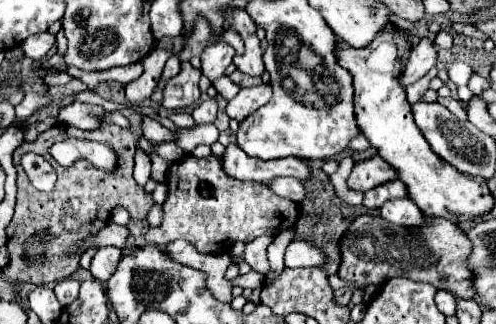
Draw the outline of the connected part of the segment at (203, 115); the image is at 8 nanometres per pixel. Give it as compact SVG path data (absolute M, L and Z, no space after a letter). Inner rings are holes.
M208 98L206 102L198 104L192 110L192 116L196 120L196 124L212 124L216 120L216 110L218 110L218 100L216 98Z

